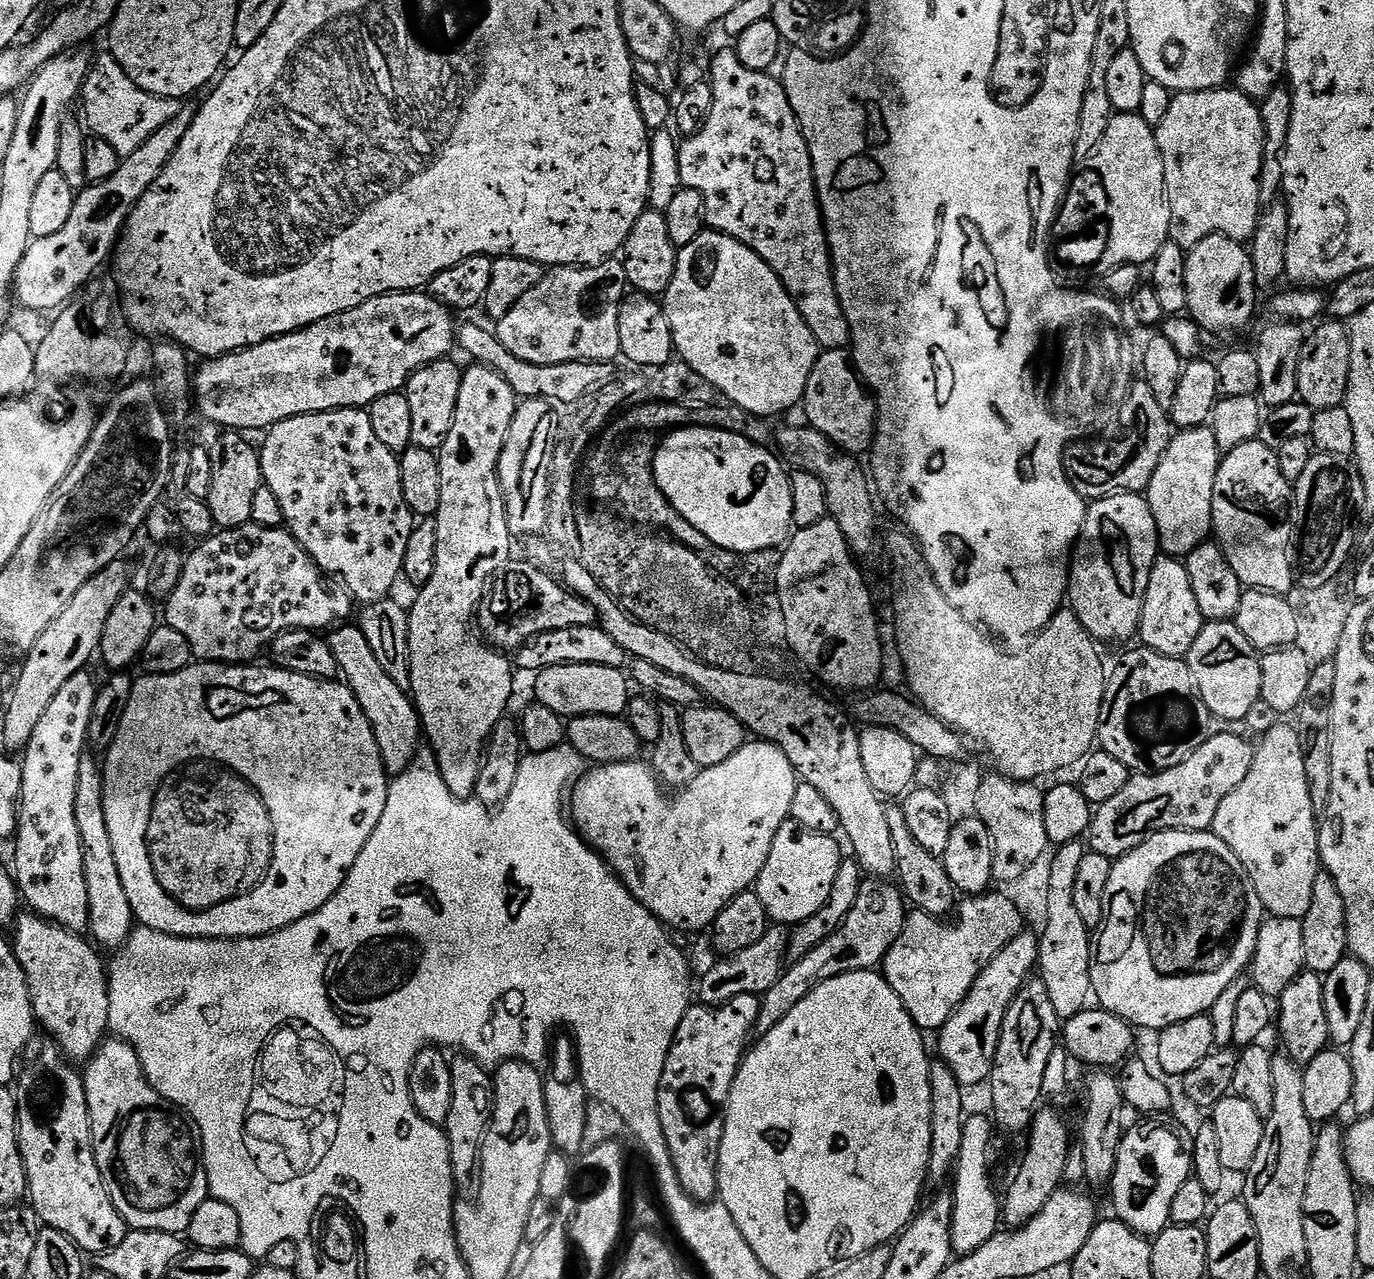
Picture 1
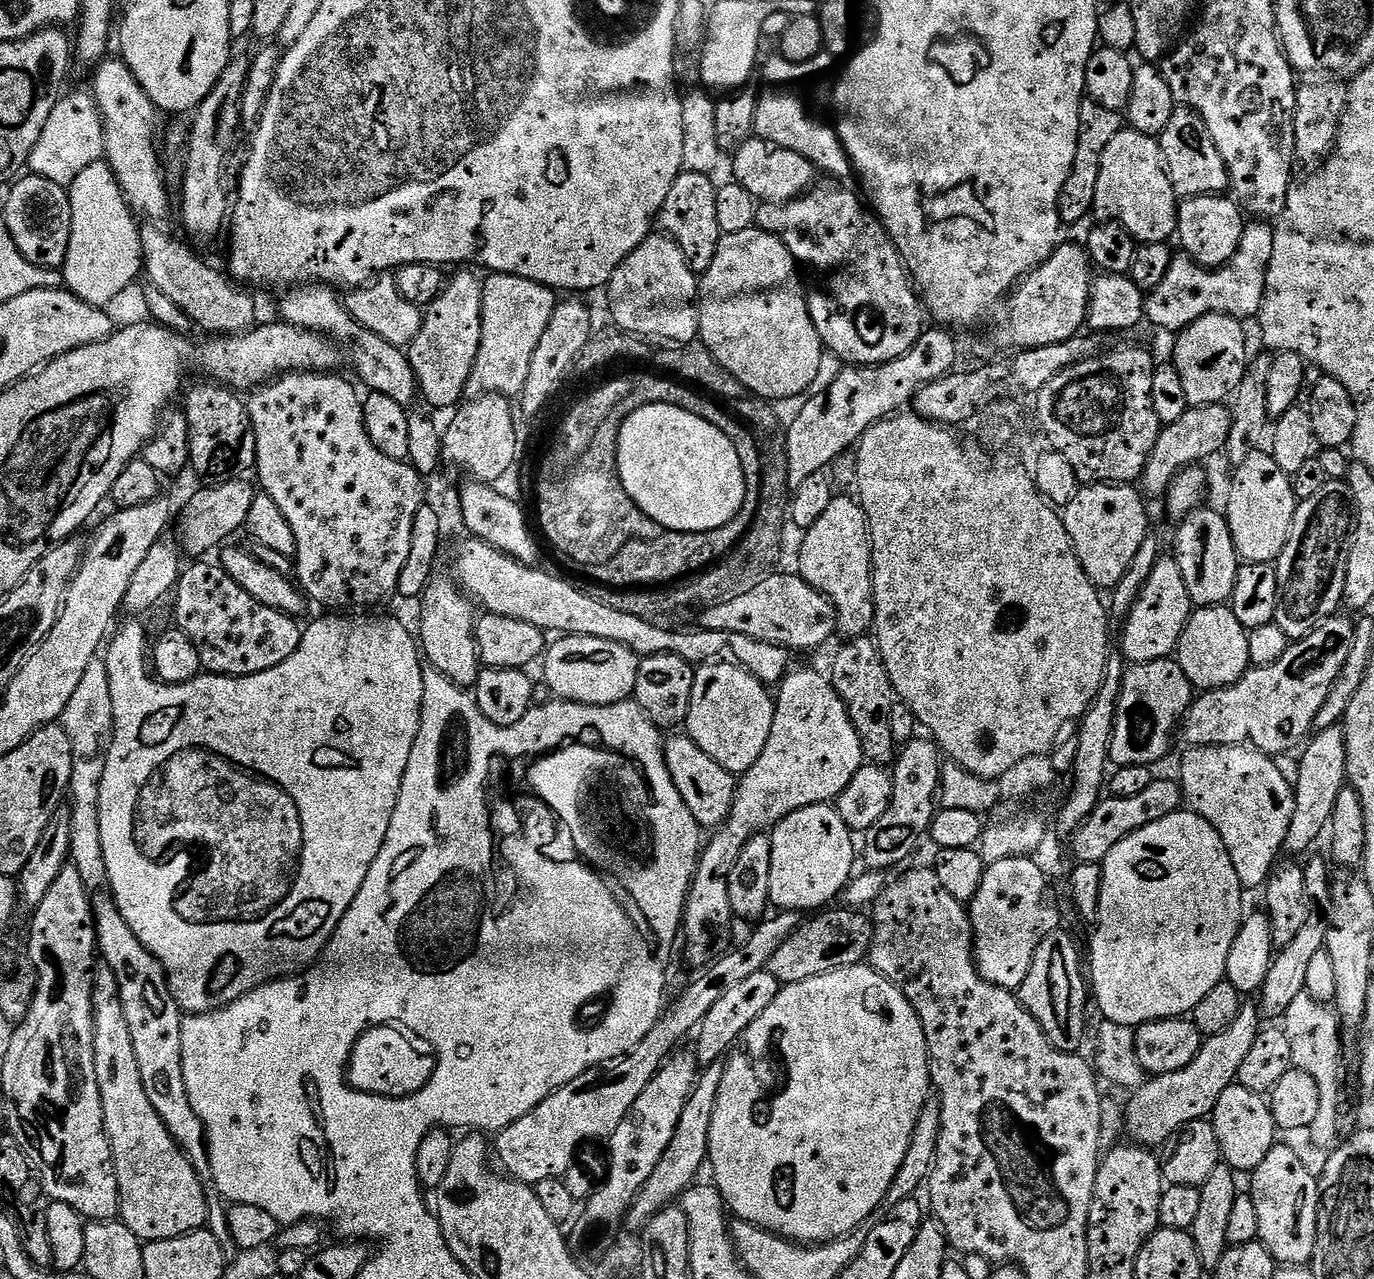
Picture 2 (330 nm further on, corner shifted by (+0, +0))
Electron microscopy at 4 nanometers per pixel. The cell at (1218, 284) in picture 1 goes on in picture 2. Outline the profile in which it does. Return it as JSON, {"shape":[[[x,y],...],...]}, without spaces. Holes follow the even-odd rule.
{"shape":[[[1227,195],[1190,196],[1179,205],[1176,214],[1176,232],[1185,253],[1191,256],[1201,269],[1211,270],[1227,264],[1242,242],[1246,223],[1245,213],[1239,203]]]}

